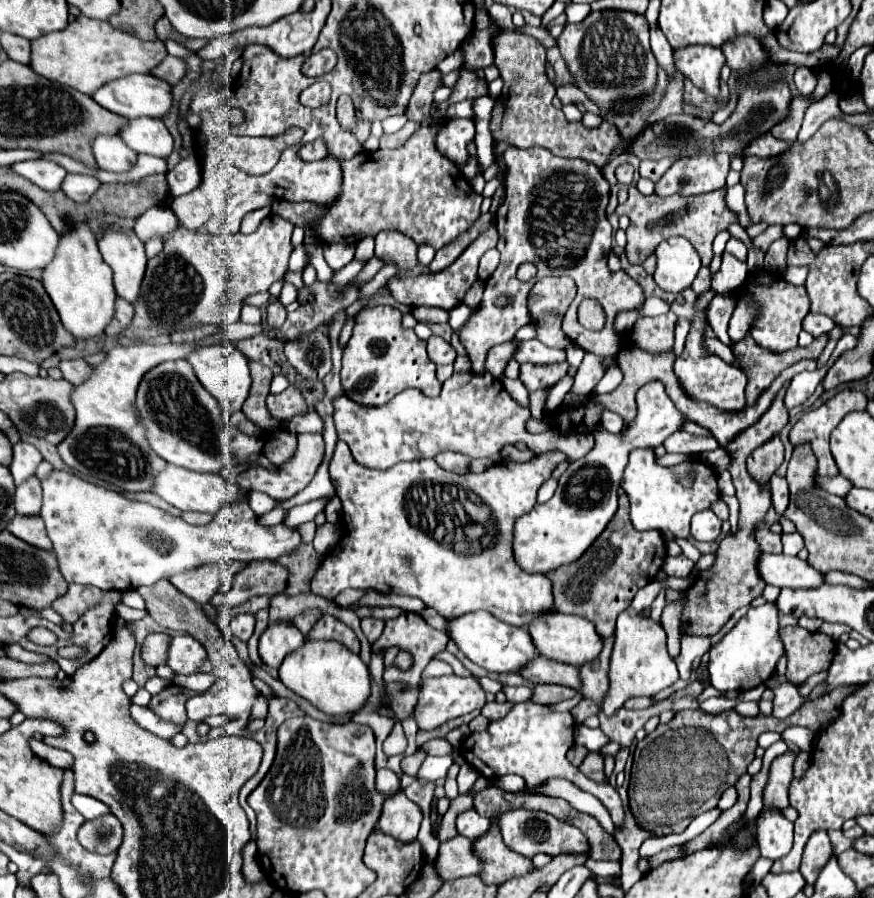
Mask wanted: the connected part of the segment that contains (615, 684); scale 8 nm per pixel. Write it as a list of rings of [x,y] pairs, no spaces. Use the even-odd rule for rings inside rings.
[[[668,577],[664,581],[652,581],[636,593],[636,603],[632,603],[618,617],[616,641],[614,641],[614,649],[610,655],[610,669],[608,669],[610,687],[608,687],[608,695],[606,695],[604,703],[602,703],[602,711],[606,715],[613,715],[618,707],[622,707],[632,697],[656,695],[658,691],[662,691],[662,689],[666,689],[678,681],[678,669],[666,651],[666,633],[664,633],[662,625],[652,621],[650,617],[644,617],[642,611],[652,605],[652,601],[656,599],[656,595],[662,587],[664,589],[672,587],[672,589],[682,591],[688,585],[690,585],[690,579],[680,579],[680,577]]]

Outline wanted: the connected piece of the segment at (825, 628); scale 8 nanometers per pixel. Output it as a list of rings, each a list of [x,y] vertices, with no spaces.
[[[822,623],[822,627],[818,629],[818,632],[830,635],[832,639],[838,639],[842,633],[850,633],[850,627],[840,625],[840,623]]]

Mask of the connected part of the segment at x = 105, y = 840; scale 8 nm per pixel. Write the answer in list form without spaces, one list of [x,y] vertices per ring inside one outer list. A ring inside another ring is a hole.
[[[112,813],[84,821],[78,829],[78,843],[88,851],[114,853],[122,843],[122,825]]]

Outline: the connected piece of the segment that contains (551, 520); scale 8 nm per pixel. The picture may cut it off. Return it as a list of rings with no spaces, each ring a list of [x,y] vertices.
[[[646,383],[638,395],[638,415],[628,429],[612,435],[598,427],[594,431],[596,445],[594,449],[568,465],[568,471],[560,477],[556,495],[544,503],[534,505],[534,509],[514,523],[514,559],[528,573],[548,573],[564,563],[578,559],[594,539],[604,531],[608,521],[618,509],[618,487],[622,471],[628,463],[630,449],[660,447],[668,435],[680,429],[684,417],[676,411],[674,403],[668,399],[662,383]]]

